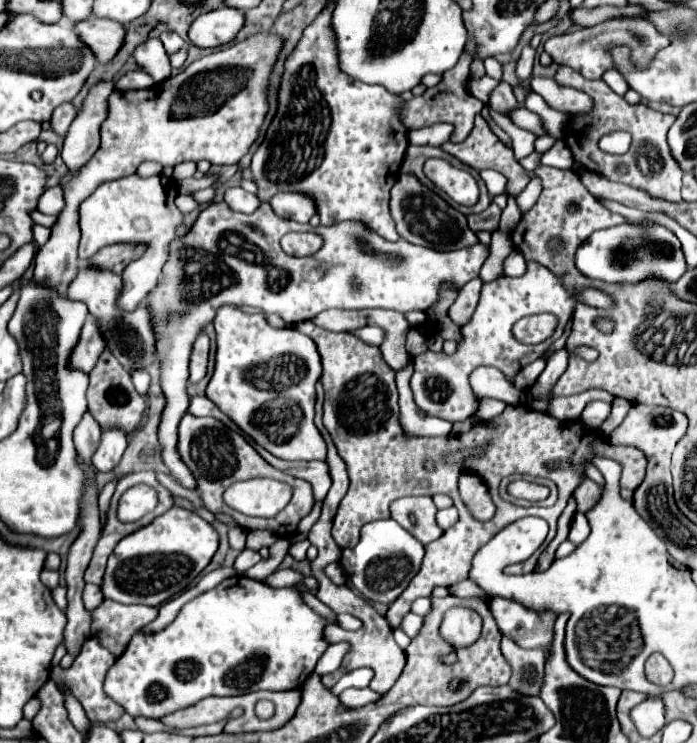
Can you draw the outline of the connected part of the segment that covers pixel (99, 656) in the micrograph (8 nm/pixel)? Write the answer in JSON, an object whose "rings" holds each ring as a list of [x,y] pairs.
{"rings":[[[89,637],[89,641],[85,641],[85,645],[81,647],[81,653],[77,655],[77,659],[73,661],[73,665],[69,669],[63,667],[55,667],[51,673],[51,679],[55,681],[55,685],[59,687],[67,687],[67,691],[83,705],[83,709],[87,711],[87,717],[91,723],[107,723],[107,721],[117,721],[125,709],[121,709],[121,705],[113,703],[111,697],[107,697],[107,693],[103,691],[103,681],[105,675],[109,671],[109,667],[115,663],[115,657],[109,653],[109,649],[105,649],[97,637]]]}

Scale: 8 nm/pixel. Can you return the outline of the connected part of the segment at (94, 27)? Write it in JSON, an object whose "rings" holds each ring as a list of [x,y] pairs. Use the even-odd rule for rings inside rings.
{"rings":[[[91,17],[75,25],[79,37],[93,49],[99,63],[109,63],[125,41],[127,27],[113,19]]]}

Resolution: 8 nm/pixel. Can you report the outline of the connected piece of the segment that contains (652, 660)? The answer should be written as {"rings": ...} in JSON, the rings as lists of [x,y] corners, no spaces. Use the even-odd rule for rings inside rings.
{"rings":[[[653,653],[647,659],[645,669],[647,669],[647,679],[651,683],[657,683],[657,685],[667,685],[669,679],[673,677],[673,669],[671,669],[669,661],[661,653]]]}

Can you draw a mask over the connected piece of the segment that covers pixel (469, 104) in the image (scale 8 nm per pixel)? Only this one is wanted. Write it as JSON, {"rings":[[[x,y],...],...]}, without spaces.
{"rings":[[[463,53],[461,59],[459,59],[459,63],[453,69],[445,71],[443,81],[437,87],[427,89],[423,93],[423,97],[413,97],[411,101],[407,101],[403,105],[403,111],[401,111],[403,125],[415,125],[415,127],[407,127],[407,129],[417,129],[417,127],[429,127],[433,123],[453,123],[455,125],[455,131],[451,135],[451,141],[453,143],[465,141],[469,137],[471,129],[473,129],[475,115],[479,115],[481,109],[483,109],[483,103],[479,99],[475,99],[469,93],[469,89],[467,89],[469,65],[471,65],[471,57],[467,53]]]}

